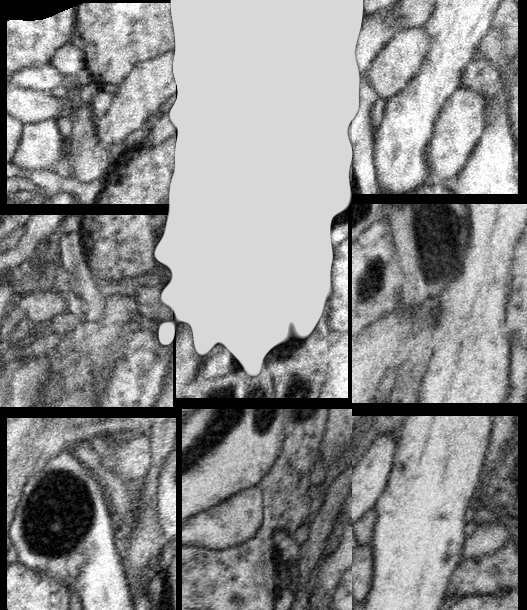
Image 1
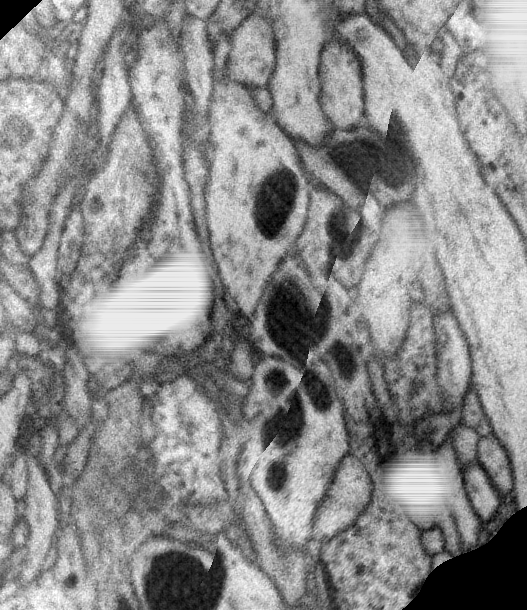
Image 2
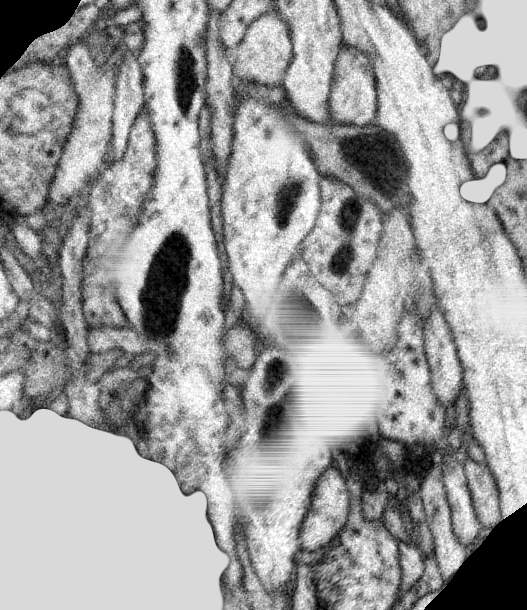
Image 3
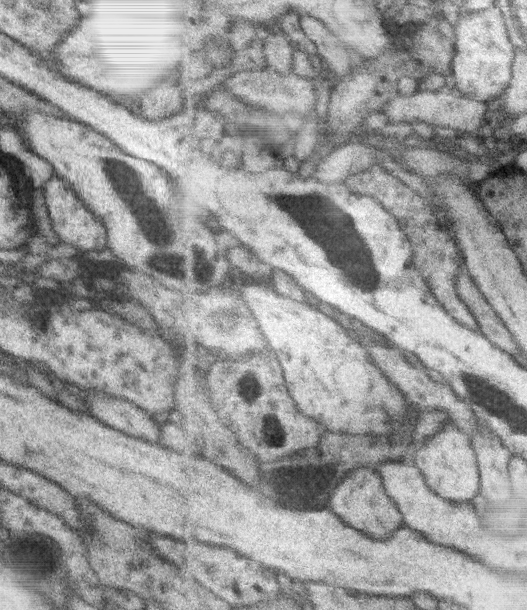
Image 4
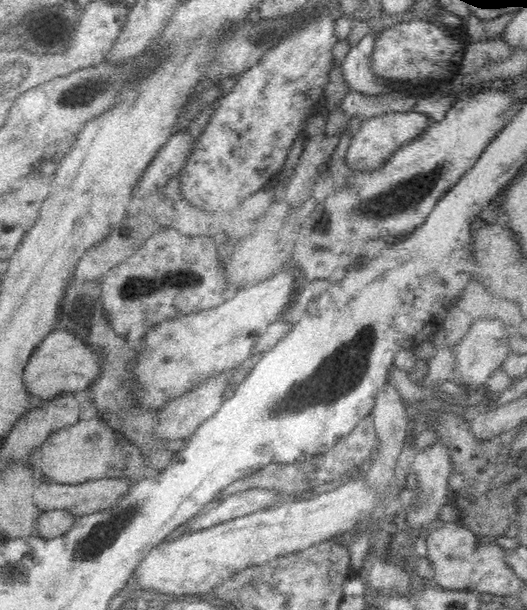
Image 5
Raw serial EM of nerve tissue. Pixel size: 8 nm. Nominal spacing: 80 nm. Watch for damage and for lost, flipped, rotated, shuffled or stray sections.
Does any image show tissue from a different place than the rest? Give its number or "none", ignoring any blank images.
none

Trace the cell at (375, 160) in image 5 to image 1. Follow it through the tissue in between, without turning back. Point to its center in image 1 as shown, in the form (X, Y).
(232, 524)

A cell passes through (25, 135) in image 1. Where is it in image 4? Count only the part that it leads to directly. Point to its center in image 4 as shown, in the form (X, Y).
(449, 108)

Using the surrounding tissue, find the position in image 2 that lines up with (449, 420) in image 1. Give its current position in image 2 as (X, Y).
(490, 281)

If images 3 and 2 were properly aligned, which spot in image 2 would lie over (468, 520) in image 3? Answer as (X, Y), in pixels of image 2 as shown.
(484, 499)

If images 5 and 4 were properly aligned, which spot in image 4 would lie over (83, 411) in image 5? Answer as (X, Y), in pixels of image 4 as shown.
(401, 463)

